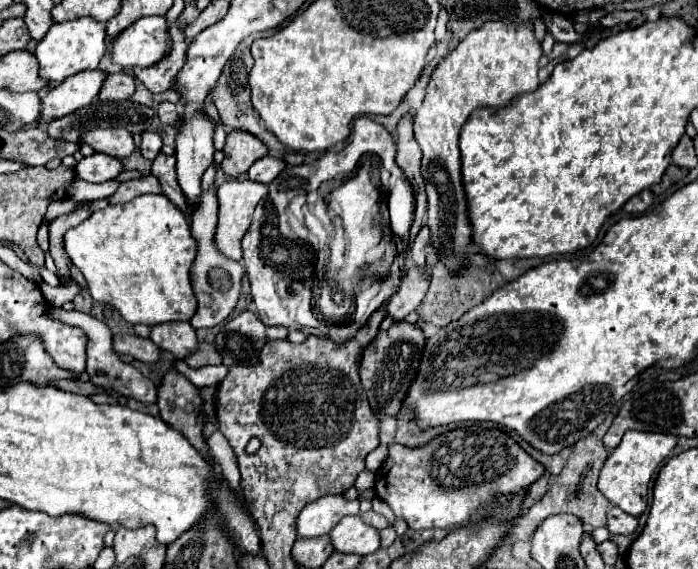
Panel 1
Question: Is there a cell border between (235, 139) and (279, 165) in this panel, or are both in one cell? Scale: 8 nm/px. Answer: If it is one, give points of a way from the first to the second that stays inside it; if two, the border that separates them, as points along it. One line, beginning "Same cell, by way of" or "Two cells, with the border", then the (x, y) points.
Two cells, with the border (245, 178), (249, 168), (257, 160), (271, 154)

